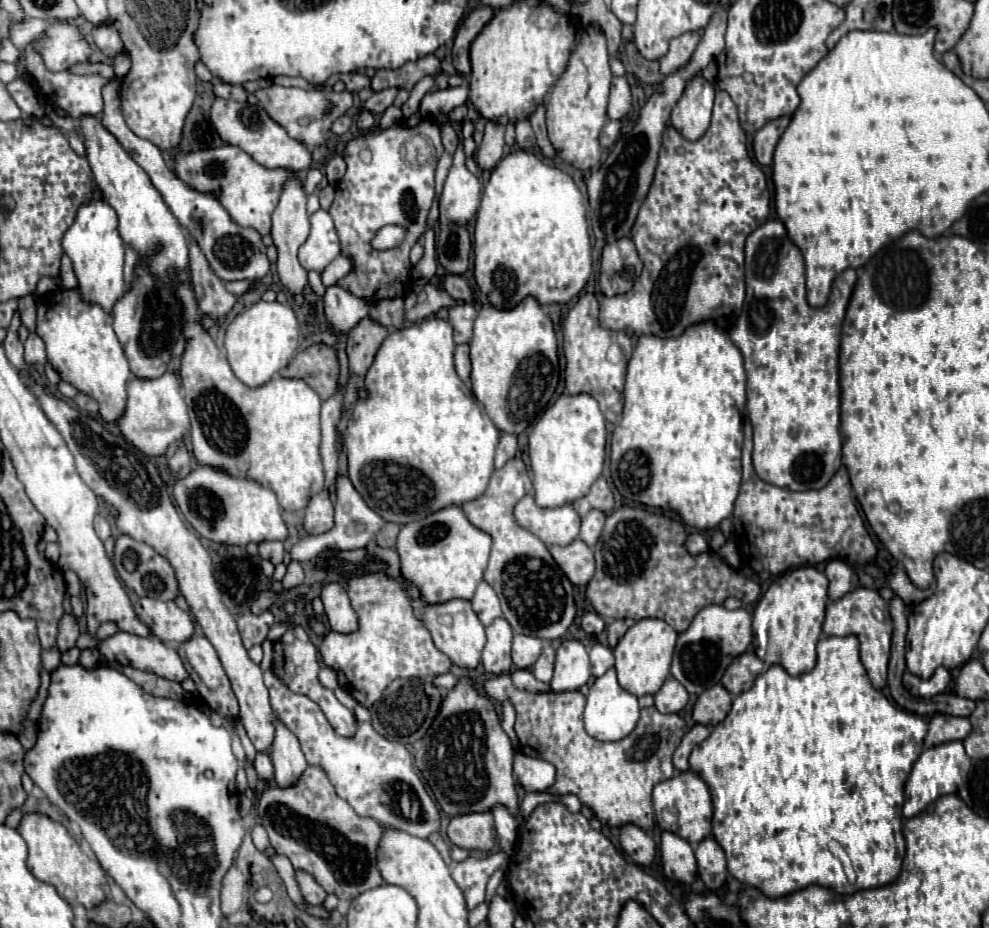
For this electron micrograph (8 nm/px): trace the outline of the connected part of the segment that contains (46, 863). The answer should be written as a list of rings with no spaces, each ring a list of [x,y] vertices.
[[[25,814],[19,826],[19,834],[25,838],[29,848],[27,866],[31,874],[35,878],[41,878],[43,882],[53,884],[61,898],[65,898],[71,906],[81,904],[89,910],[107,900],[107,894],[103,890],[103,884],[107,882],[107,872],[97,864],[97,860],[91,860],[87,858],[87,854],[81,852],[79,844],[59,822],[53,822],[43,814]]]

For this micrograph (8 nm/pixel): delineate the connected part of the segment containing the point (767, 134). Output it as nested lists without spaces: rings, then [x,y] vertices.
[[[781,116],[775,118],[773,122],[767,122],[753,138],[753,150],[755,150],[755,158],[759,164],[769,166],[773,162],[773,150],[781,138],[781,134],[785,132],[785,128],[789,126],[791,116]]]

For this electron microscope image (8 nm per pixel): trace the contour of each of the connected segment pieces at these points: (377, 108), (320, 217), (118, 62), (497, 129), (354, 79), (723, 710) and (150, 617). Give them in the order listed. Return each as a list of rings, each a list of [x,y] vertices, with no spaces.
[[[385,88],[385,90],[379,90],[375,92],[367,102],[365,102],[365,108],[373,114],[383,114],[395,100],[399,88]]]
[[[317,210],[311,216],[311,232],[307,242],[301,248],[311,248],[307,256],[303,256],[307,262],[303,262],[307,268],[315,272],[323,272],[327,264],[341,252],[341,244],[333,226],[331,216],[325,210]]]
[[[125,52],[117,54],[117,56],[115,56],[115,62],[113,62],[113,68],[115,68],[115,76],[117,76],[117,78],[123,78],[123,76],[129,72],[129,68],[131,68],[129,56],[127,56]]]
[[[487,122],[485,132],[483,132],[483,142],[477,150],[477,164],[483,170],[491,170],[503,156],[503,146],[505,146],[505,126],[497,122]]]
[[[353,72],[353,74],[349,74],[349,76],[345,78],[345,86],[347,86],[349,92],[359,92],[359,90],[363,90],[363,88],[369,86],[369,84],[371,84],[371,80],[369,80],[365,74]]]
[[[721,684],[711,686],[709,690],[705,690],[705,694],[697,698],[693,708],[693,718],[703,726],[713,728],[719,722],[723,722],[723,718],[729,714],[731,702],[733,702],[733,696]]]
[[[139,598],[135,610],[141,620],[153,630],[153,636],[163,642],[185,642],[195,632],[189,614],[183,612],[175,602]]]

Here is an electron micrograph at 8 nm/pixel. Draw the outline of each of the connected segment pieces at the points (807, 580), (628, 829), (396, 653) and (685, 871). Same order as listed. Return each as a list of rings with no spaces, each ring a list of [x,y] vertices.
[[[805,566],[779,576],[761,596],[753,612],[753,646],[755,654],[763,662],[767,662],[767,666],[781,664],[791,676],[799,676],[813,670],[817,660],[815,646],[825,618],[827,586],[829,580],[823,572],[813,566]]]
[[[635,824],[621,826],[619,844],[641,866],[651,864],[653,858],[655,858],[655,842],[653,842],[653,838],[649,838],[645,834],[645,830],[641,830]]]
[[[369,562],[365,570],[365,576],[347,580],[351,606],[359,616],[359,630],[353,634],[337,634],[331,630],[321,644],[321,656],[337,672],[339,686],[349,690],[359,704],[371,708],[395,678],[445,674],[451,668],[451,660],[435,648],[423,622],[413,618],[405,590],[385,574],[385,566],[381,562]]]
[[[673,832],[661,836],[661,864],[667,878],[691,884],[697,876],[697,862],[689,842]]]

